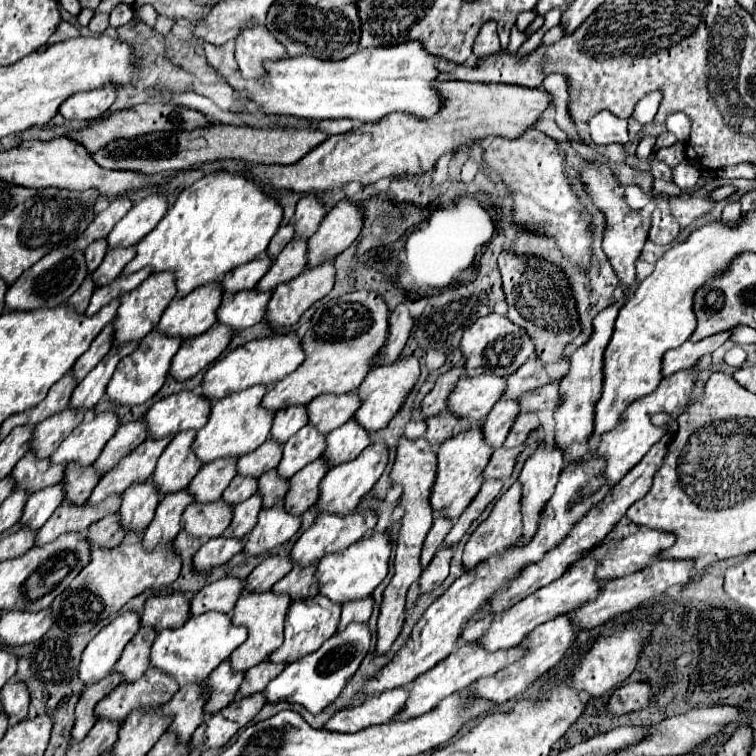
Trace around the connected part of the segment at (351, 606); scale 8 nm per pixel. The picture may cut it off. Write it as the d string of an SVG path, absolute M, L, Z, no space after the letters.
M368 595L366 599L356 599L356 601L350 601L350 603L344 603L342 605L342 619L340 619L340 629L346 627L346 623L366 623L372 615L372 609L374 609L374 599L372 595Z

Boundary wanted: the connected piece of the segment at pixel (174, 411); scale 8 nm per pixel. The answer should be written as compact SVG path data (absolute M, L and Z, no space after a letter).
M180 391L166 399L160 399L144 415L150 437L176 435L186 429L202 429L208 423L212 399L194 393Z

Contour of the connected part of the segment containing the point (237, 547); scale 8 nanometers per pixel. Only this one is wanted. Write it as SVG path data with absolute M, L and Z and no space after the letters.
M234 537L210 539L194 555L194 569L202 571L202 569L218 567L218 565L230 561L236 553L240 553L242 547L244 547L244 539L234 539Z

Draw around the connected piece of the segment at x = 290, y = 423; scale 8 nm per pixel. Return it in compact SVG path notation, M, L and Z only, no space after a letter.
M306 405L296 407L284 407L276 413L274 425L272 425L272 437L286 443L296 431L300 431L308 423L308 411Z

